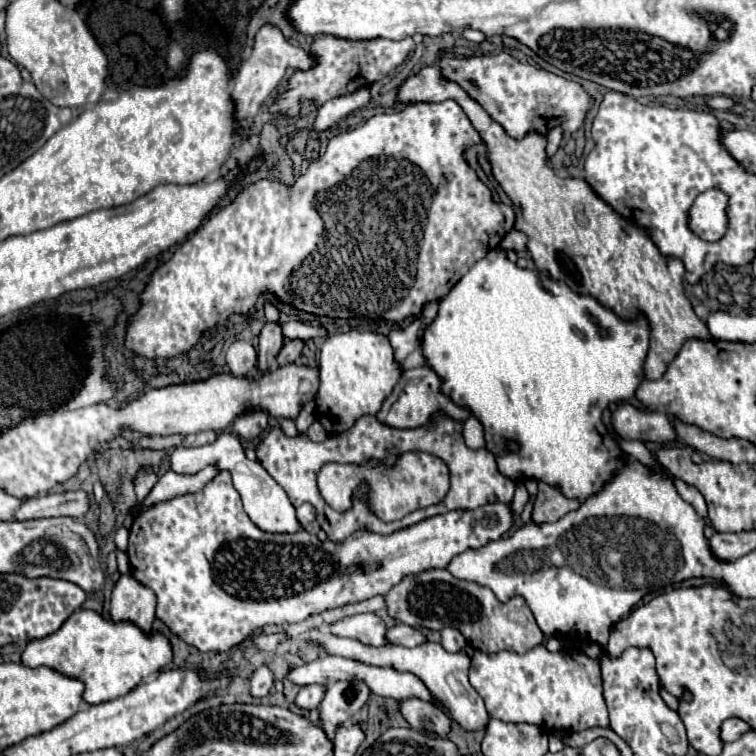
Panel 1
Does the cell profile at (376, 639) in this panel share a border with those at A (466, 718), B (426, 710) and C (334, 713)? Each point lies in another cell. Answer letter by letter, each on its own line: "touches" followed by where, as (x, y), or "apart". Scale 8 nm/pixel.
A: touches (358, 640)
B: apart
C: apart

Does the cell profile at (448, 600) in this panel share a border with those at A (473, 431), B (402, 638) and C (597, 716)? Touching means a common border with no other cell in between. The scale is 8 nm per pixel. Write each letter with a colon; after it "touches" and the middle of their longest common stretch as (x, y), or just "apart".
A: apart
B: touches (411, 626)
C: touches (508, 650)

